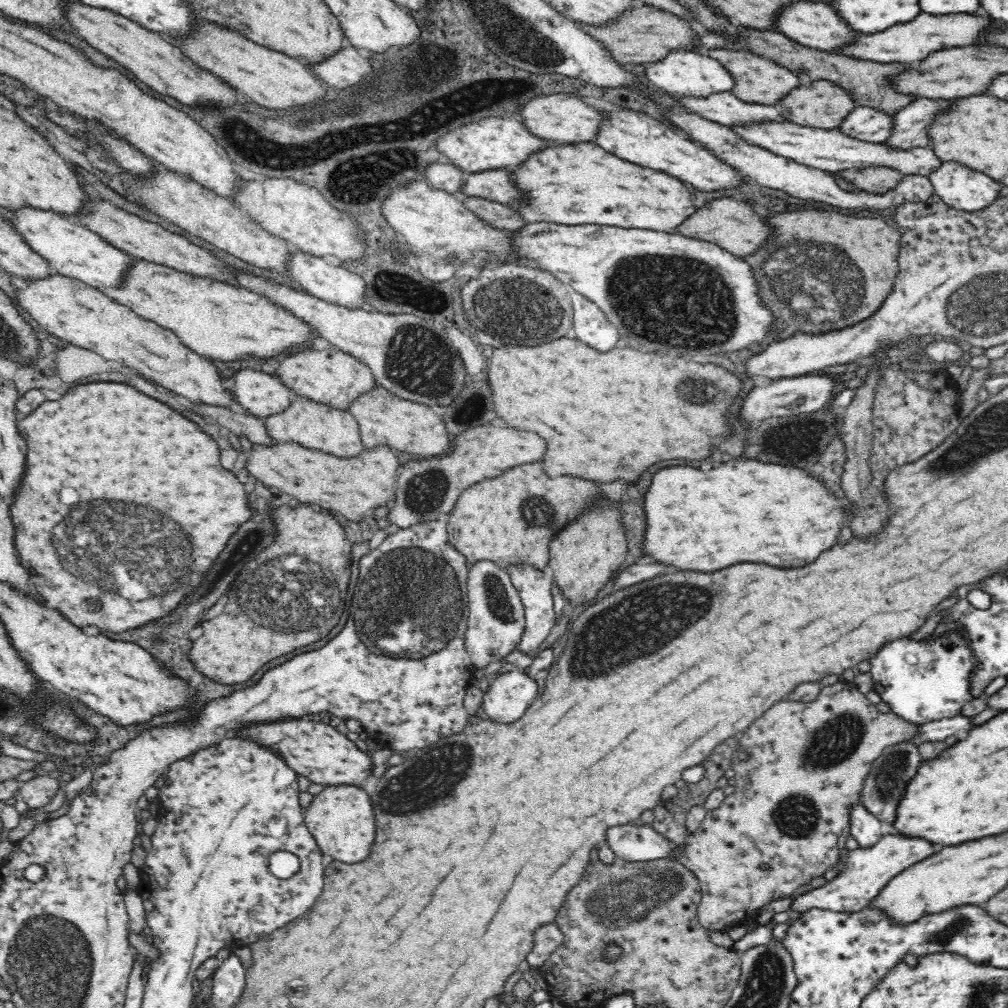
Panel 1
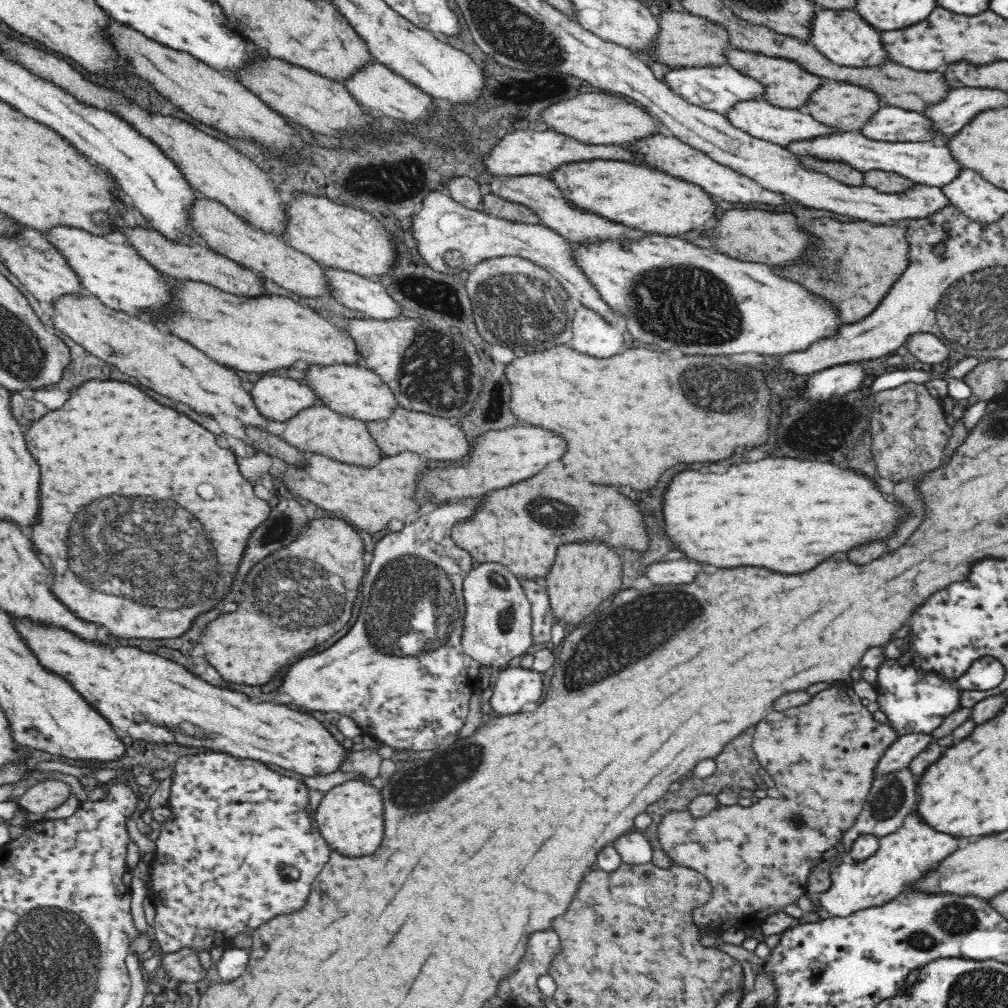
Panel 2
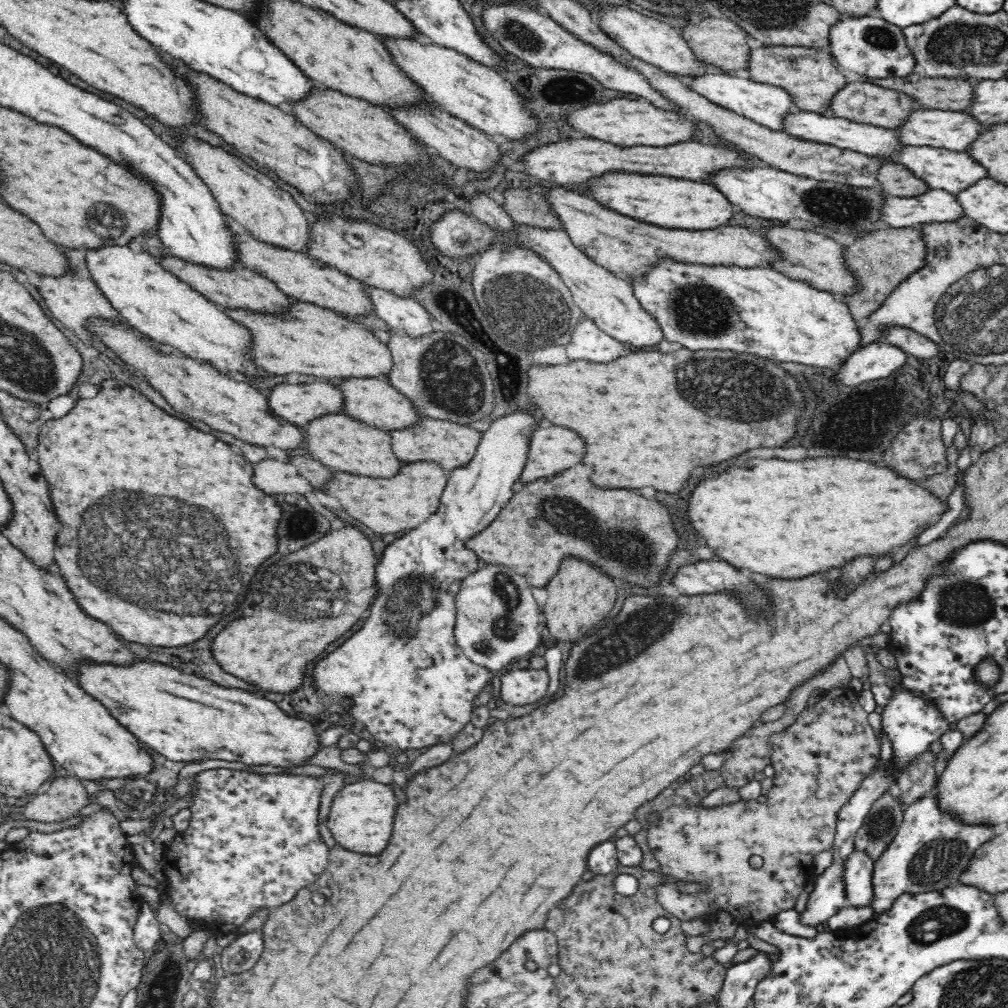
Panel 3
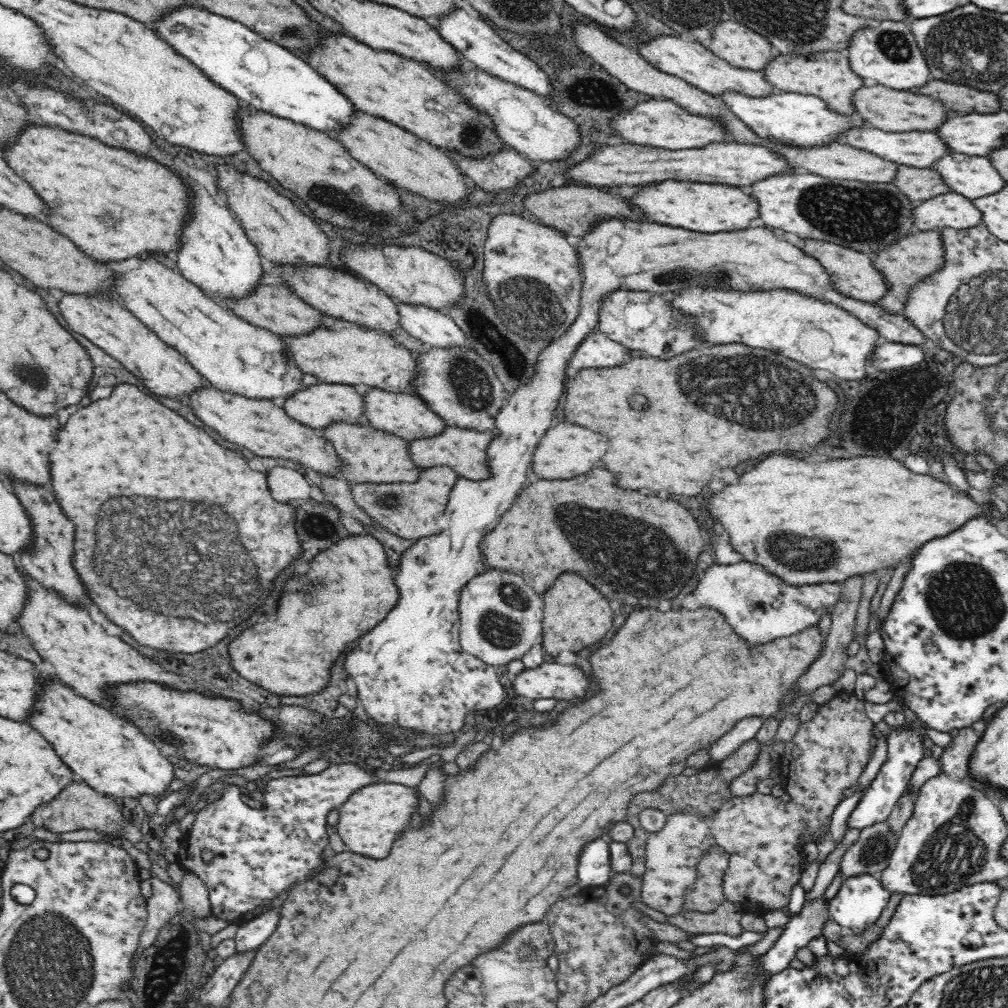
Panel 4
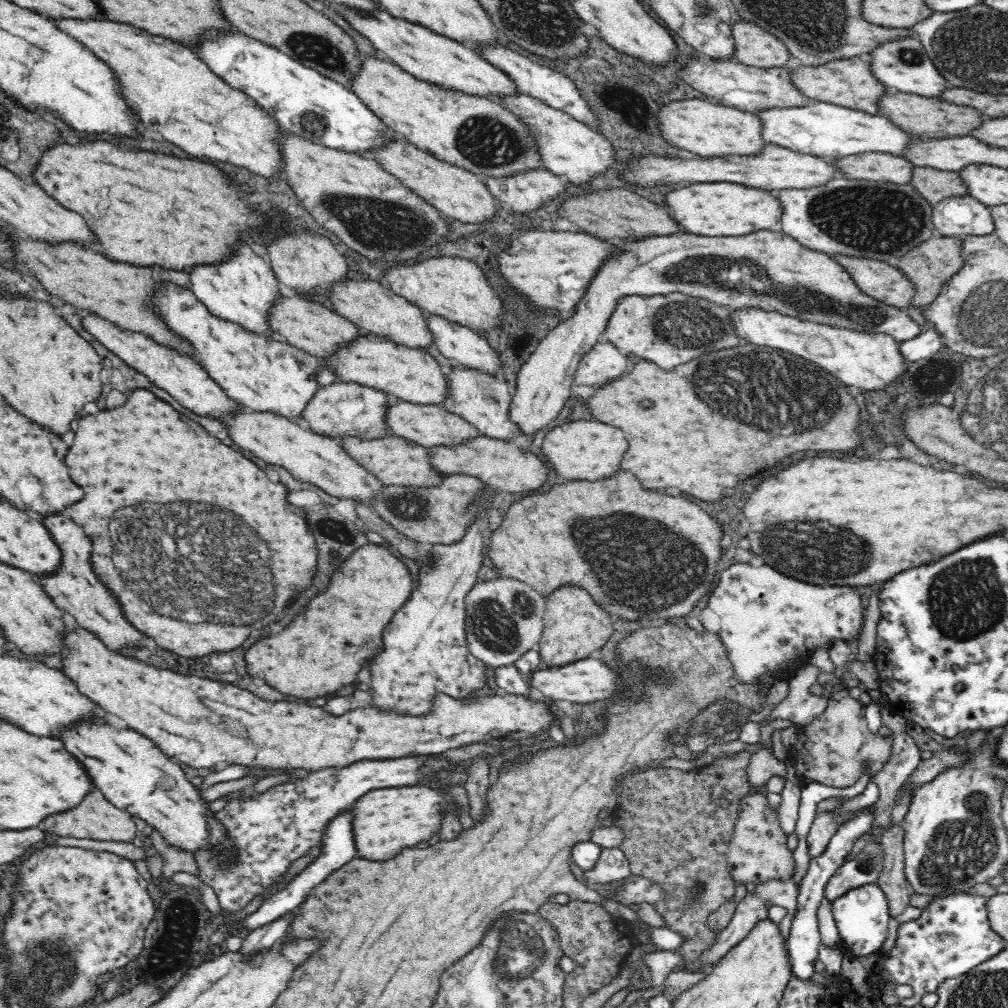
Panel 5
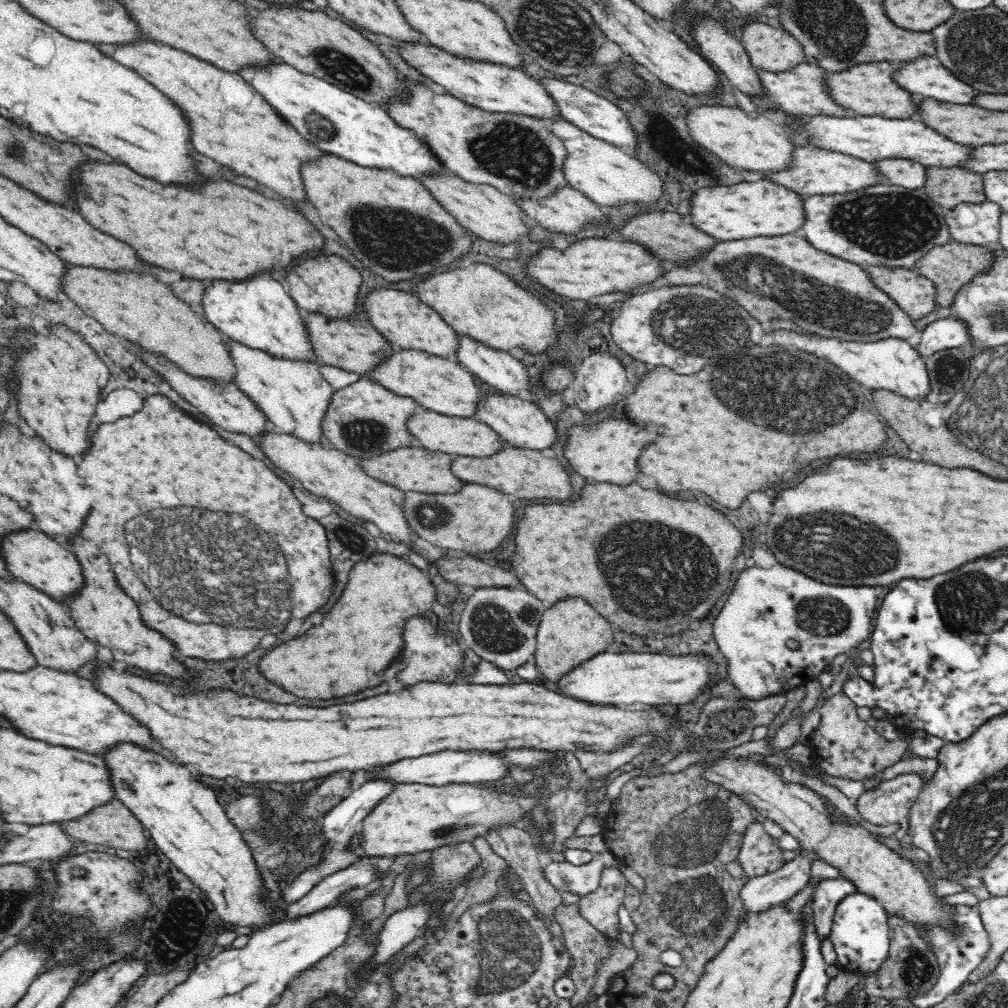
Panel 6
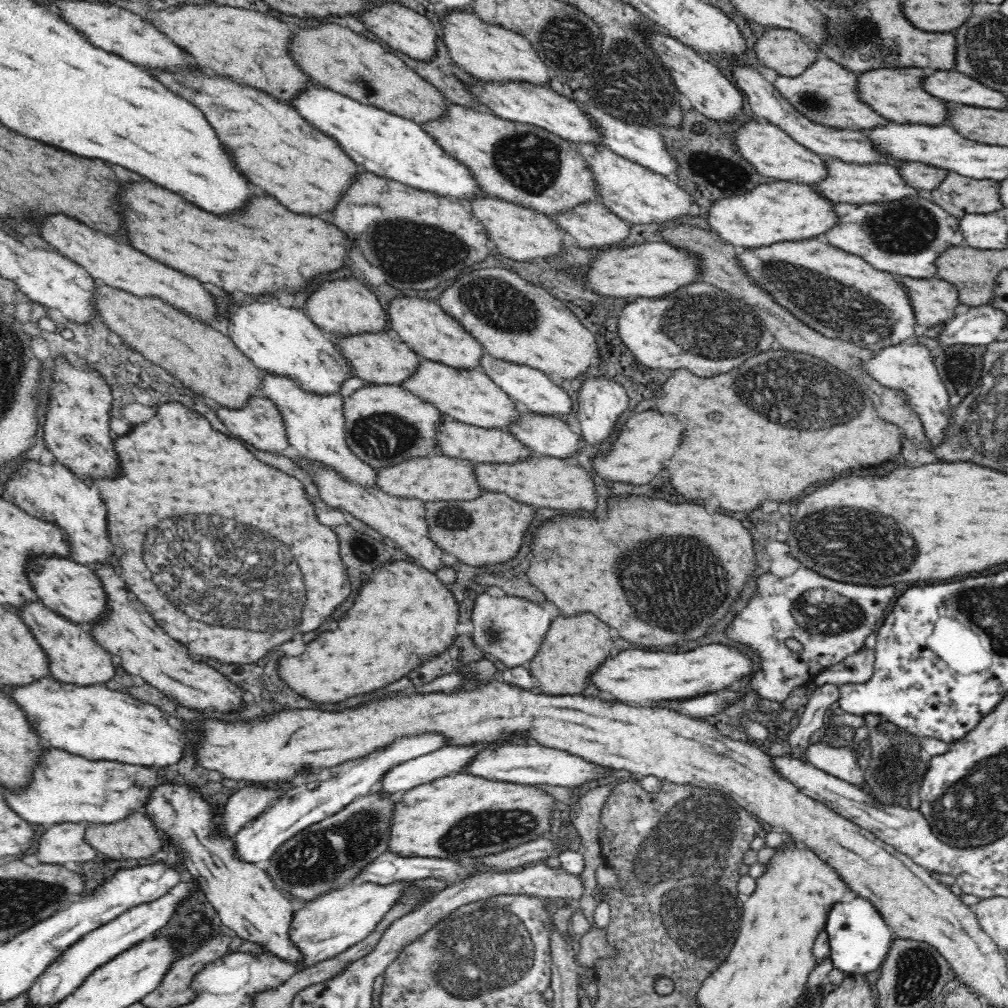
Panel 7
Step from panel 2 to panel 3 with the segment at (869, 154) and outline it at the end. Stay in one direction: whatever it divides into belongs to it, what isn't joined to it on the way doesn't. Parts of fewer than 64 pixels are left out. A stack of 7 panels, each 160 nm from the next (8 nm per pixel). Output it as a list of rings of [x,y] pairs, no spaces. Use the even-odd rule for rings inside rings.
[[[904,145],[901,153],[891,160],[892,163],[903,164],[918,178],[921,178],[930,189],[942,189],[953,195],[965,191],[975,185],[981,178],[989,176],[989,172],[968,152],[941,149],[931,146]]]

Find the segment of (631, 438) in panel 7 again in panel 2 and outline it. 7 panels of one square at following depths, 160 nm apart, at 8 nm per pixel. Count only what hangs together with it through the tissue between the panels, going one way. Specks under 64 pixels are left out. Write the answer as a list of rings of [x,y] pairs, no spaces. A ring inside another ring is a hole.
[[[508,428],[508,430],[491,430],[480,435],[472,442],[470,460],[458,468],[448,470],[432,470],[422,476],[418,484],[415,499],[422,506],[422,510],[437,505],[444,500],[459,500],[470,496],[485,496],[488,490],[498,490],[522,482],[532,474],[538,474],[546,464],[552,460],[560,460],[568,450],[568,442],[562,434],[544,430],[544,428]]]

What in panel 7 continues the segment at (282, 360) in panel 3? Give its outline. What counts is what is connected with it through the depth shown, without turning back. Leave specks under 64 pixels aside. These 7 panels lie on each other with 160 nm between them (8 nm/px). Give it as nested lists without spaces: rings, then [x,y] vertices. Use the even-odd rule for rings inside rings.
[[[422,359],[418,370],[409,379],[406,379],[401,384],[401,387],[419,396],[424,402],[433,404],[442,414],[446,414],[448,419],[480,428],[510,431],[511,424],[515,423],[522,414],[516,408],[514,400],[512,400],[483,370],[455,369],[446,366],[444,363],[434,362],[430,359]]]

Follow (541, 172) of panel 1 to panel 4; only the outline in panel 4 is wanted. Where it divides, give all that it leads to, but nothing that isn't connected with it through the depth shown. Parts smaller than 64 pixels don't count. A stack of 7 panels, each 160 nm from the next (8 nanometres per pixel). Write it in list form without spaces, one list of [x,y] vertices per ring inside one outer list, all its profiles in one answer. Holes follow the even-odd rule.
[[[660,182],[644,186],[632,198],[632,205],[638,206],[646,218],[676,228],[694,232],[732,232],[750,227],[750,222],[760,216],[758,201],[748,190],[726,184],[701,182]]]

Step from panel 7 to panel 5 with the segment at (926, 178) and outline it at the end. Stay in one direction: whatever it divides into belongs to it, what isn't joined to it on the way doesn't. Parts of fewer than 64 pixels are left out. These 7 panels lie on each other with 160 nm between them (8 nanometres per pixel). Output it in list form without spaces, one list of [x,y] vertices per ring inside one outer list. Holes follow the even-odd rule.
[[[871,152],[832,160],[843,170],[845,178],[867,181],[884,181],[898,185],[912,180],[916,167],[904,156],[899,157],[883,152]]]

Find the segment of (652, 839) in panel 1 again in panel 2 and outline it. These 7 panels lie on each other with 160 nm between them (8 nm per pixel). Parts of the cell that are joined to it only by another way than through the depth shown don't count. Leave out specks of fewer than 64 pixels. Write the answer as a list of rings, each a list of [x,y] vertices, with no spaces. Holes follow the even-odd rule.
[[[631,832],[619,836],[613,843],[613,847],[621,856],[622,862],[629,865],[650,863],[652,847],[646,839],[647,833]]]

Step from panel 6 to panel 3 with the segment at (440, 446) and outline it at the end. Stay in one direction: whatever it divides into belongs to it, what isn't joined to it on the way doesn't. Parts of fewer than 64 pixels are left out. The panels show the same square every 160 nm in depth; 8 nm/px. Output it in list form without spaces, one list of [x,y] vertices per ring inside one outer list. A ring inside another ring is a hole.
[[[354,378],[341,379],[336,382],[344,393],[344,414],[360,420],[370,426],[384,431],[400,430],[415,427],[422,418],[418,414],[414,401],[396,390],[388,378]]]

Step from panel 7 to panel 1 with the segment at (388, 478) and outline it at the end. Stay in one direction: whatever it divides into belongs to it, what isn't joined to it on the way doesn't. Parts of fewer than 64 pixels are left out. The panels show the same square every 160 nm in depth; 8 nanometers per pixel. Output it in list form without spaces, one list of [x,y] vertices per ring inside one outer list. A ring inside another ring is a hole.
[[[294,393],[292,404],[283,413],[264,418],[269,435],[278,443],[296,443],[304,448],[321,450],[338,458],[358,458],[365,448],[359,424],[350,411],[314,402]]]

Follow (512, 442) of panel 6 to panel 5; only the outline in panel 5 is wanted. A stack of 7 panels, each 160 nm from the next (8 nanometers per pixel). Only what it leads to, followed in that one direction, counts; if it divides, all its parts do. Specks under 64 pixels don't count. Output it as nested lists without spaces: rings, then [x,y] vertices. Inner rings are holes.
[[[456,364],[452,372],[448,374],[447,381],[451,391],[442,407],[448,412],[453,412],[465,418],[484,437],[510,441],[512,438],[522,436],[521,428],[509,418],[513,391],[508,382]]]

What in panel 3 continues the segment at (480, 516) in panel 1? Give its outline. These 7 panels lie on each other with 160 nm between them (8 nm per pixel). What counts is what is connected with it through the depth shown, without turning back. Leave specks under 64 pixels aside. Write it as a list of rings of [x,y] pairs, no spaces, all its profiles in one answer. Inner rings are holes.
[[[578,464],[566,472],[560,472],[558,476],[539,478],[536,482],[526,484],[522,492],[512,496],[508,506],[504,506],[488,529],[469,538],[465,545],[477,554],[482,565],[502,565],[514,569],[529,582],[531,588],[546,588],[566,556],[592,562],[612,580],[622,580],[624,584],[640,588],[658,586],[668,570],[670,554],[678,548],[680,540],[674,530],[670,510],[660,502],[648,500],[628,490],[598,488],[590,482],[590,474],[590,466]]]

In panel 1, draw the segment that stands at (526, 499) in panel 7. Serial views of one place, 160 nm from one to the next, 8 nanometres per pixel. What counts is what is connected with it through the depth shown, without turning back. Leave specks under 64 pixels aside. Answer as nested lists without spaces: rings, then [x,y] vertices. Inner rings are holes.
[[[380,385],[360,395],[349,406],[349,411],[359,424],[360,436],[366,449],[386,445],[395,451],[399,450],[422,458],[444,456],[453,449],[453,437],[448,432],[440,411],[400,399]]]

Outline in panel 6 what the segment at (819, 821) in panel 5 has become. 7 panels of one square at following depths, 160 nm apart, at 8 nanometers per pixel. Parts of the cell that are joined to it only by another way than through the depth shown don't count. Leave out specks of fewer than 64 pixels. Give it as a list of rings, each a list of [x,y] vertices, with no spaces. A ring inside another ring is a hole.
[[[912,773],[878,781],[878,786],[860,795],[856,807],[861,817],[872,824],[888,825],[898,822],[902,828],[907,828],[909,810],[914,806],[922,786],[922,776]],[[804,850],[803,854],[778,870],[742,881],[739,895],[743,902],[743,914],[768,910],[798,894],[808,882],[810,860],[819,859],[814,851]]]

